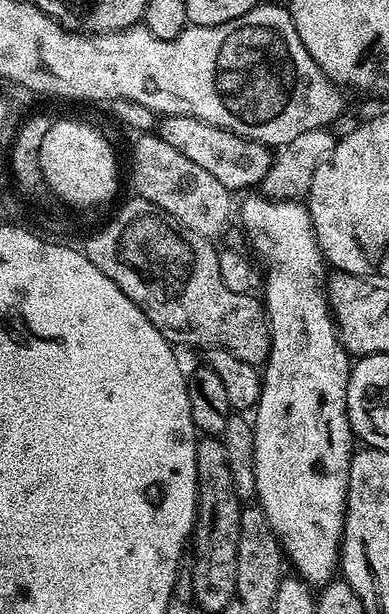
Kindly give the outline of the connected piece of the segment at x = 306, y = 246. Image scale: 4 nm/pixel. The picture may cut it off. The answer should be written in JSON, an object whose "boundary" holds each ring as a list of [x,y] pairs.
{"boundary":[[[256,195],[249,197],[241,205],[241,229],[249,240],[249,245],[261,256],[265,264],[265,320],[269,323],[269,360],[263,366],[263,380],[261,382],[261,394],[255,406],[255,412],[251,417],[253,434],[255,435],[255,483],[257,484],[256,500],[259,507],[267,515],[269,526],[281,544],[281,552],[293,564],[292,572],[300,577],[311,587],[322,587],[331,580],[339,569],[341,555],[341,535],[345,530],[345,504],[347,503],[347,475],[349,464],[355,452],[355,438],[353,428],[349,426],[347,415],[347,383],[349,382],[349,370],[351,368],[350,354],[346,353],[341,344],[339,330],[329,311],[329,298],[323,288],[323,282],[327,277],[327,262],[321,255],[321,248],[317,245],[317,236],[311,223],[311,215],[308,208],[300,200],[279,201],[272,197]]]}

